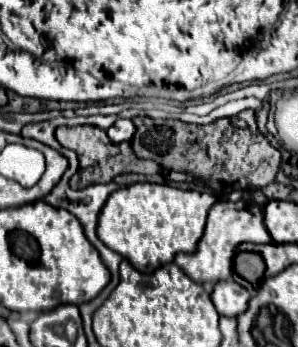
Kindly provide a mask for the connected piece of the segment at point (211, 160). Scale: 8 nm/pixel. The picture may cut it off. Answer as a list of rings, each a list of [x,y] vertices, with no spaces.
[[[244,110],[238,116],[222,118],[208,126],[184,124],[180,120],[154,120],[148,116],[138,116],[132,122],[136,126],[132,148],[138,158],[154,160],[166,170],[194,174],[196,180],[206,182],[218,196],[230,192],[234,186],[238,190],[264,188],[274,182],[280,170],[280,152],[260,134],[254,110]]]

